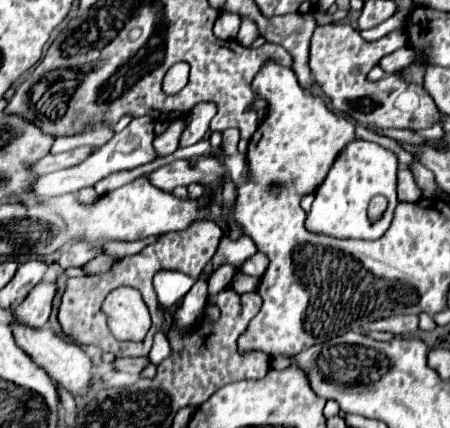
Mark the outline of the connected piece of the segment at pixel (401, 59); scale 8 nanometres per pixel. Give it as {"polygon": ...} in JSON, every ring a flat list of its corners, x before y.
{"polygon":[[401,47,389,55,385,55,381,61,379,61,379,67,391,75,395,73,397,69,403,69,403,65,407,65,407,61,411,61,411,49,409,47]]}

